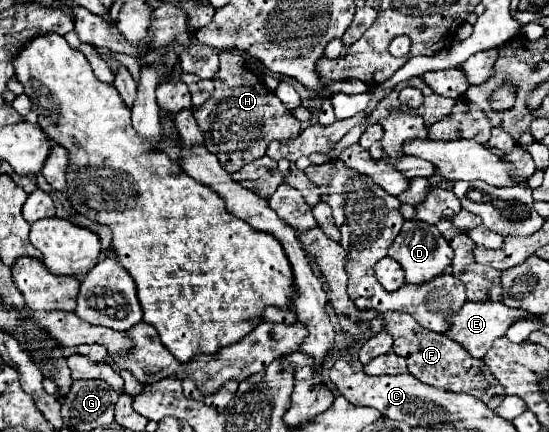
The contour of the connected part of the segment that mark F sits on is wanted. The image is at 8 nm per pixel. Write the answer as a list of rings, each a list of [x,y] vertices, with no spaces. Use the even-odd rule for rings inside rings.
[[[384,312],[382,318],[384,318],[384,332],[390,332],[394,338],[392,350],[398,356],[406,356],[408,372],[412,376],[416,376],[420,382],[448,390],[448,392],[472,394],[472,396],[480,398],[490,410],[496,410],[502,404],[502,400],[506,396],[504,388],[490,374],[490,370],[486,370],[484,360],[472,358],[458,342],[452,342],[444,334],[436,334],[436,332],[430,332],[430,330],[418,326],[418,322],[414,322],[414,318],[410,314]]]

